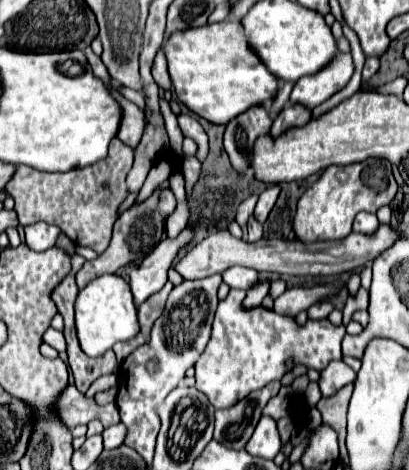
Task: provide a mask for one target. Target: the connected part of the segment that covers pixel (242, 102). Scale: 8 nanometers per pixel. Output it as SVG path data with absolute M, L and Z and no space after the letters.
M238 21L208 23L200 29L174 33L164 41L162 49L180 103L210 123L226 125L248 107L266 103L276 95L276 77L252 53Z

